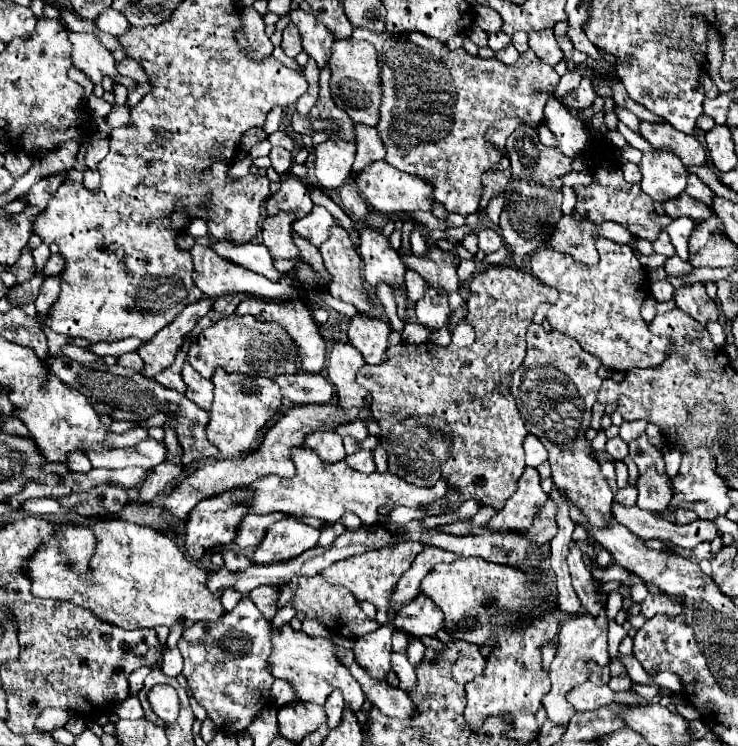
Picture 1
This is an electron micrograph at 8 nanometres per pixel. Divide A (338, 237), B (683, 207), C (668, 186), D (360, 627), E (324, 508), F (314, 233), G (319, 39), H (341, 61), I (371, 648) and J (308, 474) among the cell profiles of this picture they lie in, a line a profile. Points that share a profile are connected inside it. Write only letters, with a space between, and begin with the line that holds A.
A
B
C
D
E J
F
G
H
I

